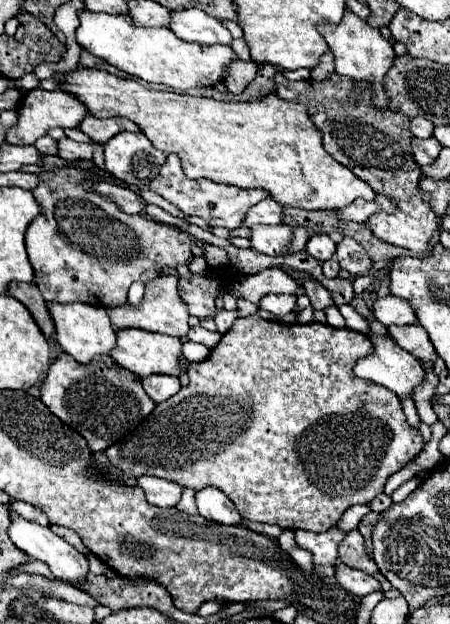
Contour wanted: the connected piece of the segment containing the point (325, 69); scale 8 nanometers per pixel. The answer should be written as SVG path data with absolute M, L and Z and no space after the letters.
M327 52L327 56L321 56L321 60L317 62L317 68L311 70L311 78L313 80L325 80L335 72L335 62L333 62L333 54Z

